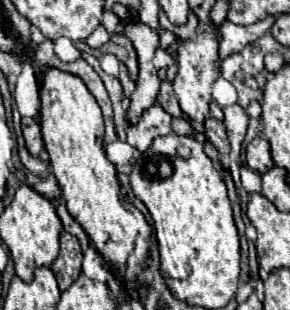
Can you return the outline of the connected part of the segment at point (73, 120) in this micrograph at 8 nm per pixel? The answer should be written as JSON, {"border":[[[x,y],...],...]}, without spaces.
{"border":[[[57,68],[45,70],[43,82],[39,86],[39,100],[39,126],[43,146],[49,154],[49,162],[61,186],[61,194],[67,200],[67,210],[83,226],[89,240],[99,248],[105,262],[113,264],[121,278],[129,278],[139,292],[137,276],[143,270],[151,246],[151,228],[143,214],[121,194],[117,170],[105,158],[101,132],[103,114],[97,100],[79,76]]]}

